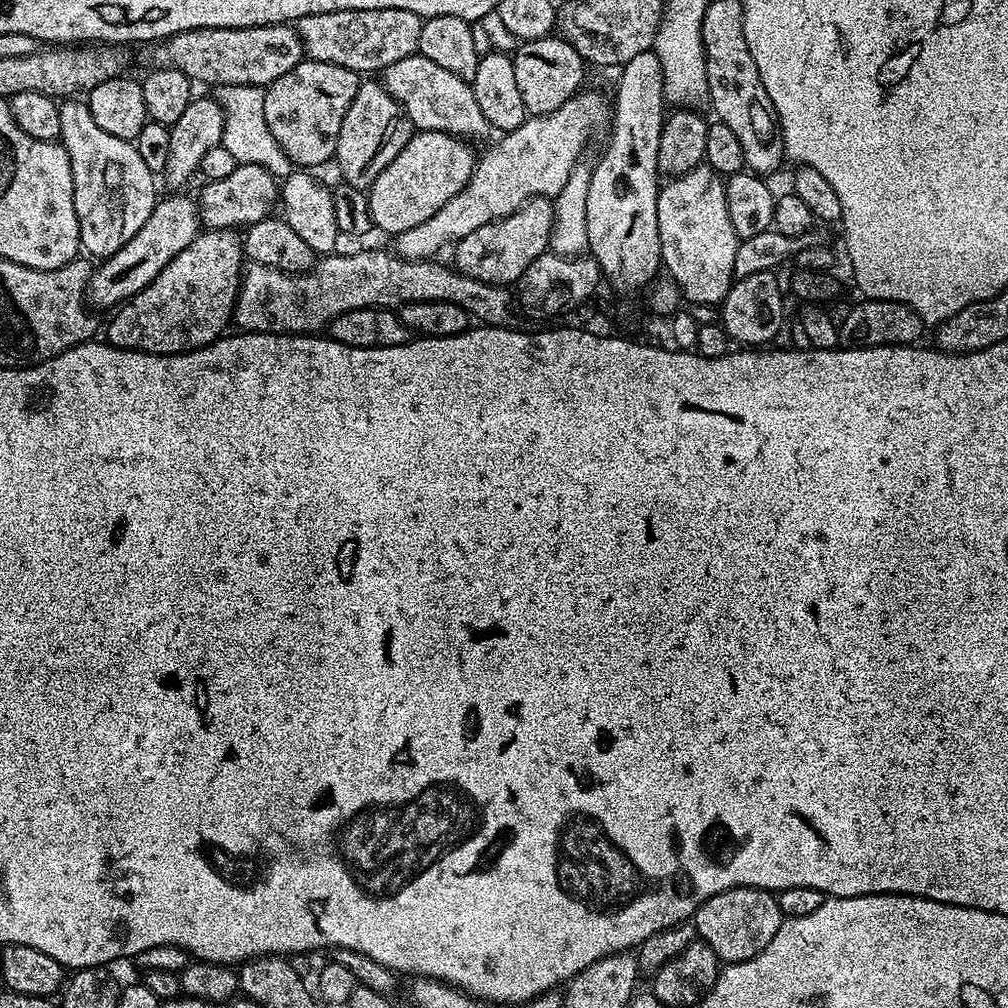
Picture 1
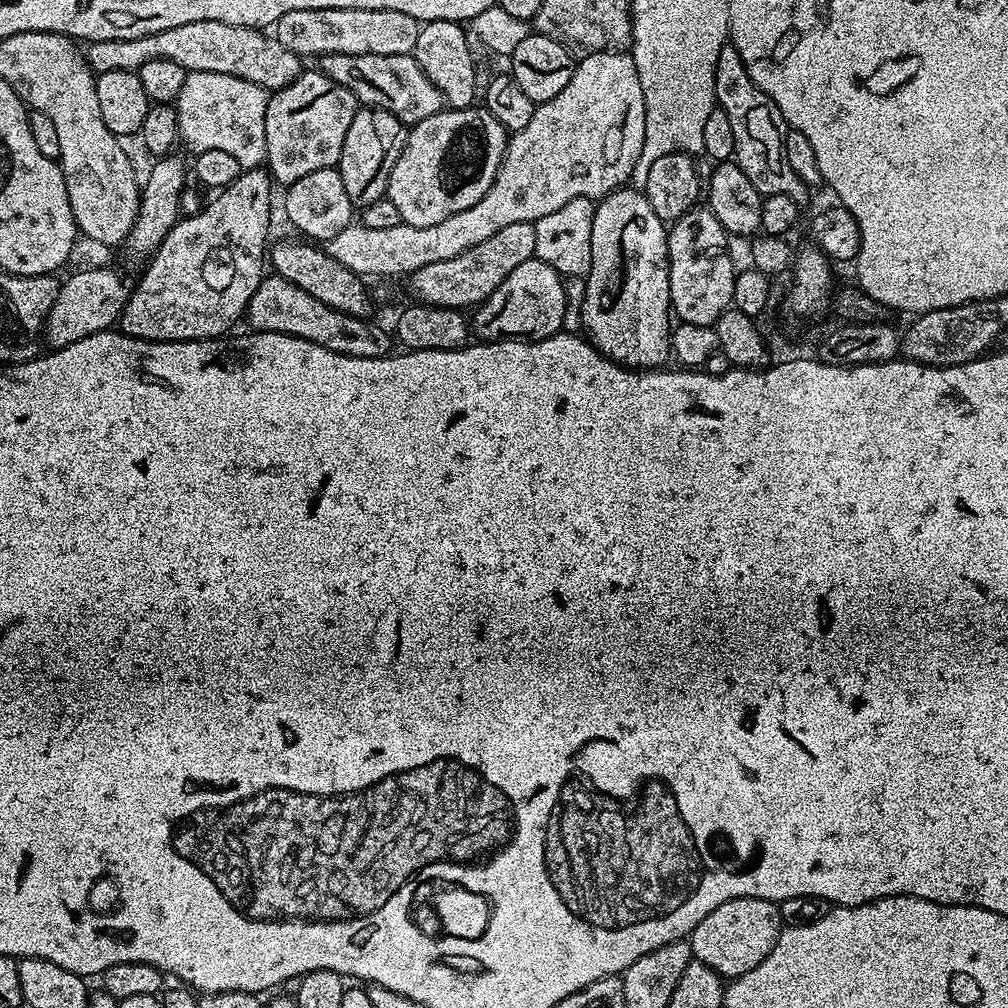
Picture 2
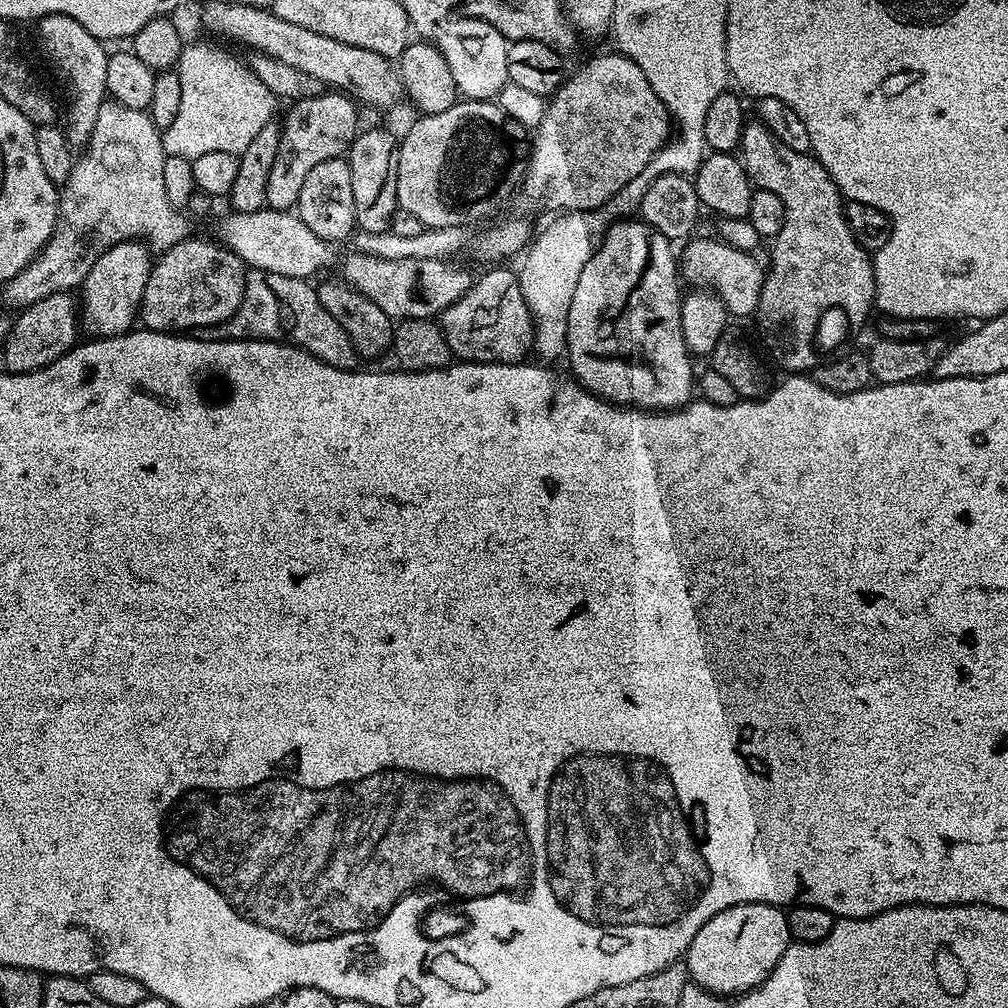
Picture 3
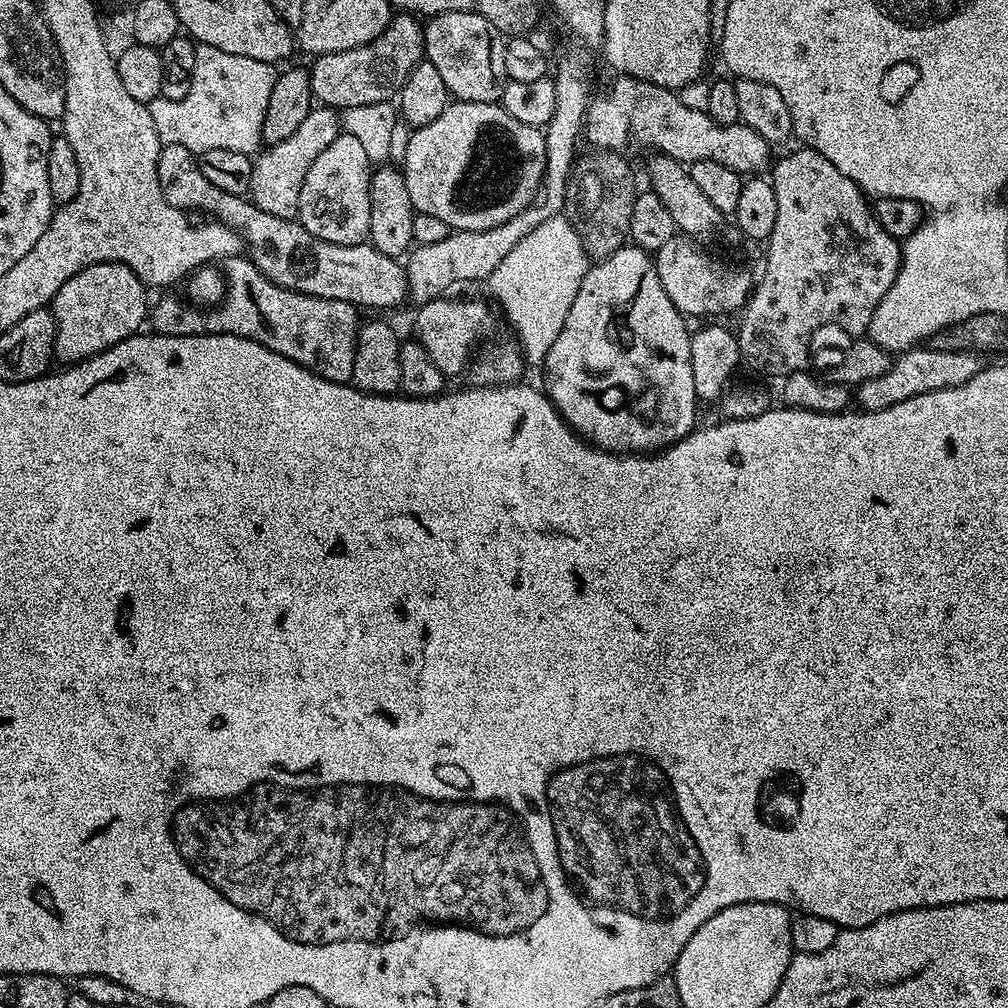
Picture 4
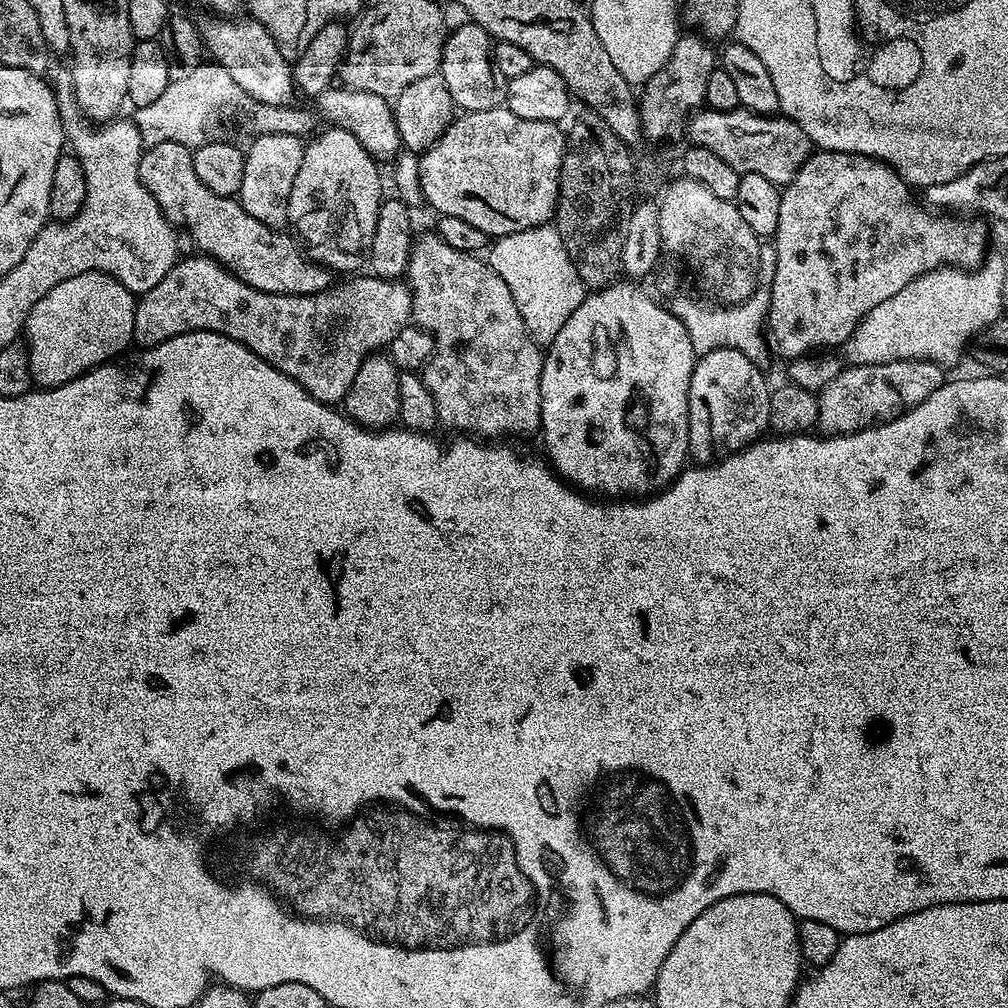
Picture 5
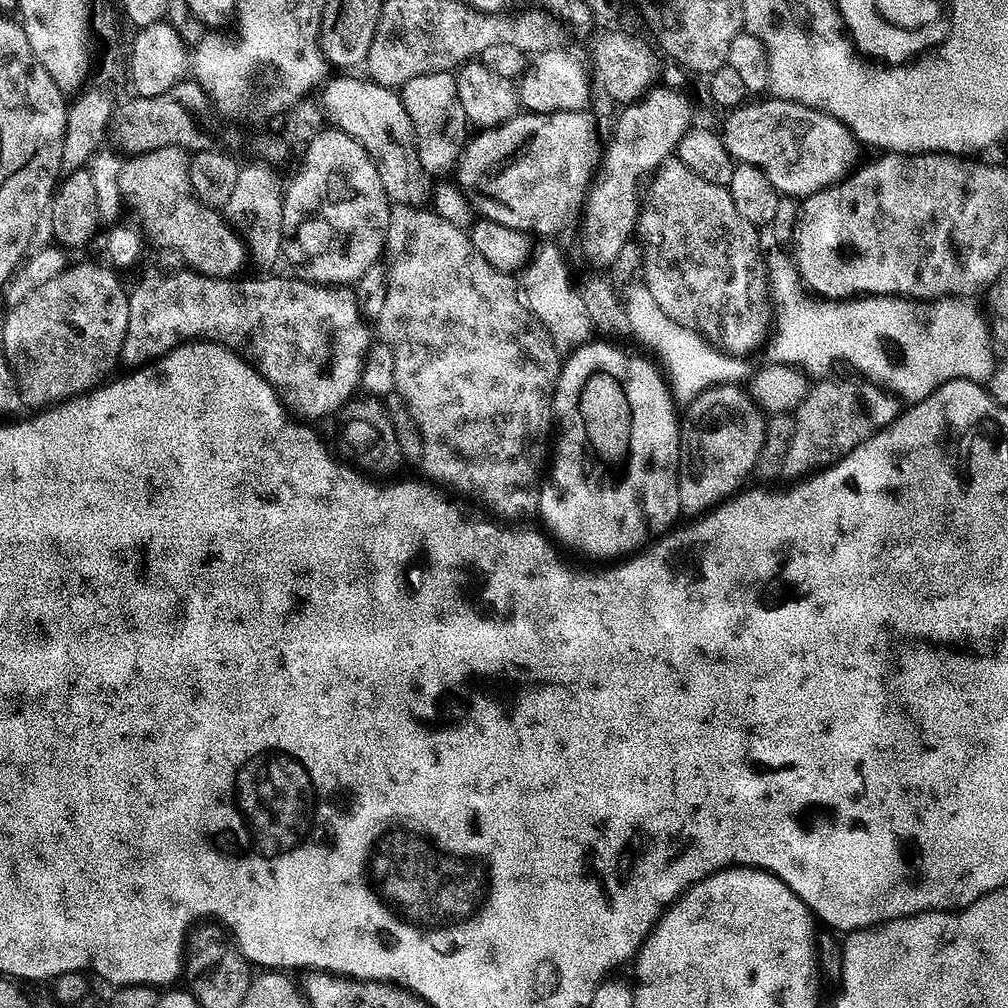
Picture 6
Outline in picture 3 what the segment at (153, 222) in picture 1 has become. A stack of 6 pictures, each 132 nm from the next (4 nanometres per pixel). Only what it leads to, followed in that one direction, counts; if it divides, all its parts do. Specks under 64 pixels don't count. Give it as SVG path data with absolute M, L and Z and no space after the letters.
M72 292L50 294L42 302L34 302L23 309L12 324L4 340L4 364L9 372L37 372L40 368L62 358L75 348L81 335L82 325L78 311L78 300Z

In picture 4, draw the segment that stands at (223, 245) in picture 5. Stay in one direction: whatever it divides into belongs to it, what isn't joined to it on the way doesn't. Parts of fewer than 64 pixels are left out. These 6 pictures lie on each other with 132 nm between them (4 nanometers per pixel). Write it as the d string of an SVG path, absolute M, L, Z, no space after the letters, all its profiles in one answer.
M166 144L161 147L158 154L158 186L162 186L162 194L166 194L166 202L170 202L170 206L185 210L201 208L202 211L212 215L209 217L213 221L233 228L240 235L248 259L254 262L254 266L258 266L262 274L266 274L270 282L314 298L350 302L360 310L396 308L406 300L410 292L408 274L405 265L397 257L382 254L382 250L375 248L371 242L342 246L334 242L326 242L322 238L314 238L314 234L306 231L296 220L274 218L274 214L266 214L266 210L258 210L258 206L252 203L247 195L226 194L226 190L218 190L218 186L206 182L202 170L198 170L196 157L197 153L186 150L186 146Z

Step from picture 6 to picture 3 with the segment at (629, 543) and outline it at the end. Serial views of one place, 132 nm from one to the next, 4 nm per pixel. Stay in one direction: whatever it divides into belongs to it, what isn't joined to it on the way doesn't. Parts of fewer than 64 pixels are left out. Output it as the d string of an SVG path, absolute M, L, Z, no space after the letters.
M639 218L620 220L609 227L600 248L586 262L568 319L568 351L566 361L577 384L602 400L617 406L645 410L675 410L693 399L693 357L682 338L680 317L680 280L676 277L678 256L672 253L673 241Z

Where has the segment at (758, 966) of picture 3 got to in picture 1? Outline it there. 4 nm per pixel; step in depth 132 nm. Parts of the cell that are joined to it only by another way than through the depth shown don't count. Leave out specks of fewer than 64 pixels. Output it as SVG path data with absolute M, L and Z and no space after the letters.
M731 888L722 894L714 894L696 910L694 923L696 935L708 943L710 950L724 964L737 964L754 958L778 934L778 926L785 920L773 893L765 888Z

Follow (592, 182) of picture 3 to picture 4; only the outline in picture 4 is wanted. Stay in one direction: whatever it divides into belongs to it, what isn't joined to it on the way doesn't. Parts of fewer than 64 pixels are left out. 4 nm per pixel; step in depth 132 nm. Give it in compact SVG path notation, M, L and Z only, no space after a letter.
M633 76L615 77L608 92L593 99L588 106L586 140L597 149L611 149L623 153L628 143L652 148L653 153L669 156L685 166L694 162L713 160L730 166L741 174L764 174L773 163L773 149L758 134L745 124L715 124L703 107L691 108L679 100L677 93Z

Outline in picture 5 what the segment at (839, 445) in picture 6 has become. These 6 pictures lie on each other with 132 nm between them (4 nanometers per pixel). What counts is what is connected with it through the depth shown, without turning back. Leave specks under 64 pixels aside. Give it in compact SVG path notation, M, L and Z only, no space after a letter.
M899 360L898 362L882 362L881 364L853 364L841 367L838 378L834 378L817 395L818 418L816 428L825 436L849 436L864 428L884 424L888 420L898 418L914 406L926 402L934 390L946 383L945 365L935 364L929 360Z

